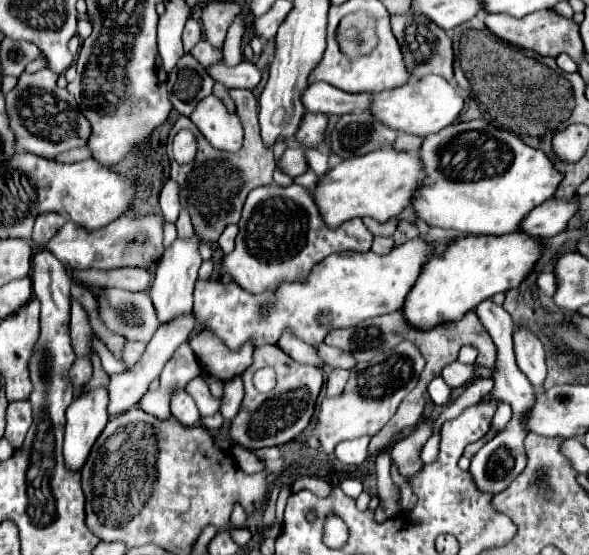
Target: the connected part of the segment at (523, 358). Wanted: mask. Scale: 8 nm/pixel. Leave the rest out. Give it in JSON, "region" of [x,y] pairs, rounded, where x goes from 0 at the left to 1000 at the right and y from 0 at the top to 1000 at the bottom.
{"region":[[[885,587],[871,598],[871,627],[881,667],[902,685],[905,695],[919,699],[929,677],[925,623],[919,620],[919,613],[895,587]]]}

